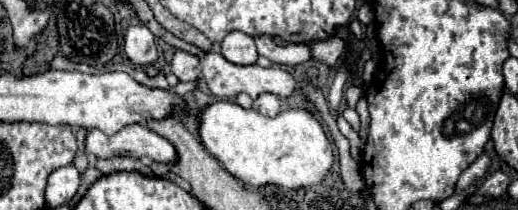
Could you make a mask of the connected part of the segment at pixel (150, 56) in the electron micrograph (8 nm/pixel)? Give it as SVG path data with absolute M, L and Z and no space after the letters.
M145 25L127 27L123 49L125 49L125 55L129 57L129 61L139 65L139 67L153 65L157 61L157 57L159 57L155 37Z

